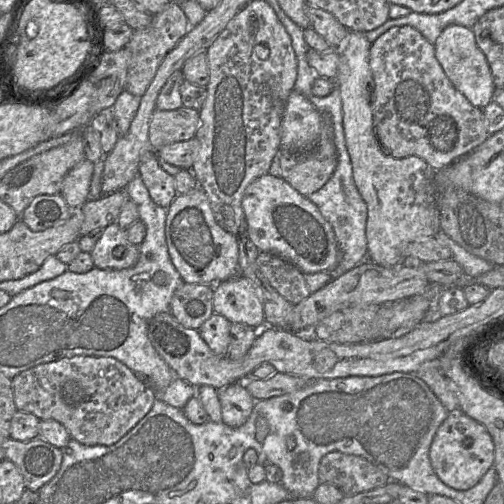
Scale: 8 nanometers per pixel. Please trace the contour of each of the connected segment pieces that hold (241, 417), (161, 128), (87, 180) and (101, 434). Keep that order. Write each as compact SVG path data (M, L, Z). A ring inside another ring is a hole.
M236 382L218 390L222 422L237 428L242 426L253 411L255 400L243 382Z
M181 106L175 110L155 109L149 125L149 141L157 151L163 146L195 137L199 111Z
M83 159L64 177L61 195L72 210L80 209L88 200L94 163Z
M78 355L53 362L42 363L19 373L11 379L11 383L14 402L18 411L32 413L40 420L58 421L68 430L71 438L85 445L111 446L115 444L151 410L152 405L156 399L156 393L154 389L143 378L135 374L126 365L113 357Z

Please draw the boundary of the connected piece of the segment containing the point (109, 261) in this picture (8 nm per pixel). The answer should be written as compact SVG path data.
M118 224L104 228L101 238L91 251L94 267L122 270L133 267L139 259L138 246L127 239L125 229Z

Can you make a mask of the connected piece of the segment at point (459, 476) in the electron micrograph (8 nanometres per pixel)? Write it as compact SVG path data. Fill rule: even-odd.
M459 410L450 411L439 426L430 446L429 458L439 479L455 490L474 487L494 466L495 447L486 427Z

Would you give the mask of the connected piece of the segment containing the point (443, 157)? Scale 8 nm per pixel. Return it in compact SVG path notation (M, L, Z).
M391 27L380 35L371 44L369 66L373 77L373 136L393 158L417 156L438 171L467 155L490 136L482 109L474 107L455 89L435 57L434 45L415 28Z

